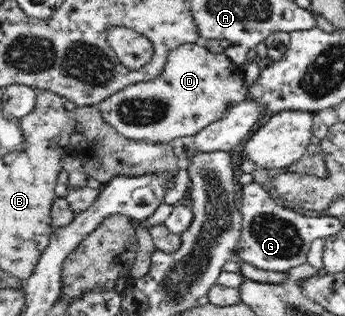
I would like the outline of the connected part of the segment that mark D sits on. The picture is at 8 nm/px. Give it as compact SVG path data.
M186 42L168 53L164 70L157 79L123 88L96 107L100 110L102 120L111 125L120 136L150 144L169 144L176 138L196 136L198 131L219 121L233 106L246 99L248 85L245 73L239 65L236 65L224 51L214 53L204 44Z

